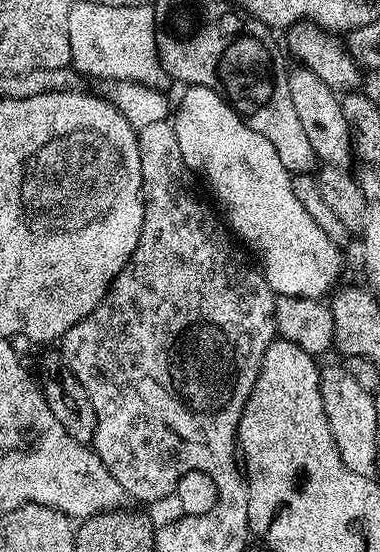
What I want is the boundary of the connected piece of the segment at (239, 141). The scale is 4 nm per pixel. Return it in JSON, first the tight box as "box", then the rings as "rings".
{"box":[173,86,344,298],"rings":[[[187,86],[184,91],[179,111],[173,114],[181,156],[185,156],[192,174],[211,185],[214,201],[227,209],[232,235],[259,257],[257,262],[269,288],[276,295],[302,298],[330,295],[343,270],[344,251],[317,228],[313,216],[297,200],[291,173],[281,164],[273,144],[261,132],[246,126],[239,113],[213,88]]]}

